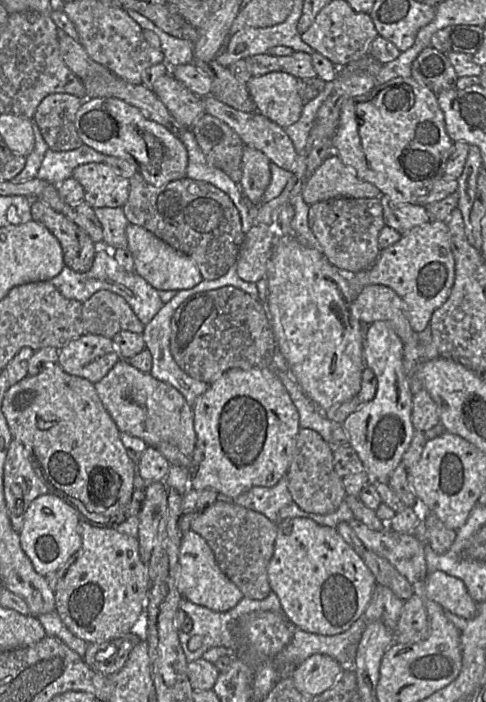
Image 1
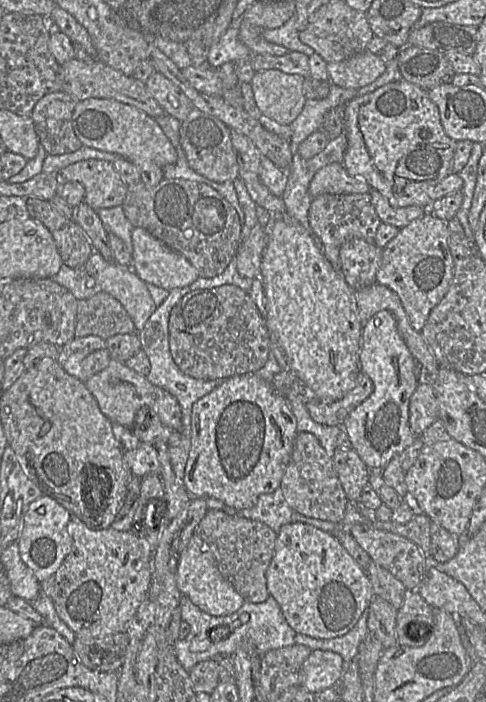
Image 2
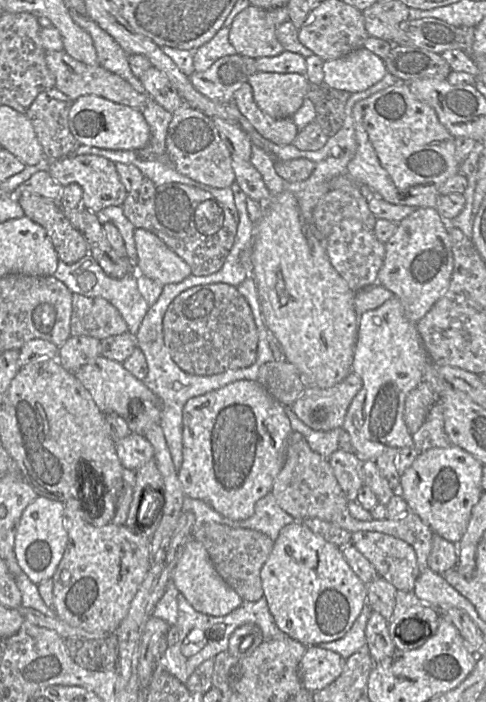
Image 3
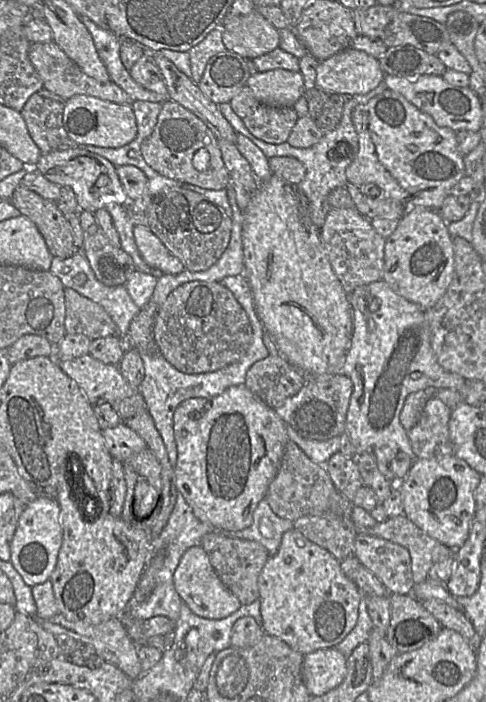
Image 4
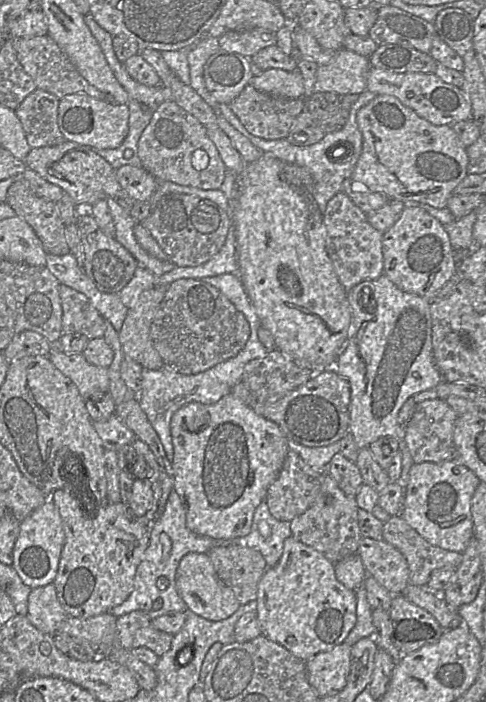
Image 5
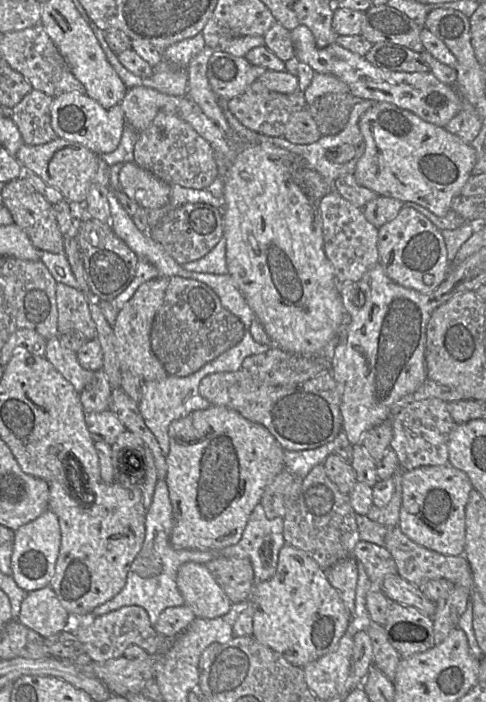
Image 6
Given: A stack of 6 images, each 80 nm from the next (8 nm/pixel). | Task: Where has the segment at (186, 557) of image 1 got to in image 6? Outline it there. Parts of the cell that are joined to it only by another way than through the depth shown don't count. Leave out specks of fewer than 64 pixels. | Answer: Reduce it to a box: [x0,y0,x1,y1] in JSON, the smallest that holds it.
[177,561,232,619]

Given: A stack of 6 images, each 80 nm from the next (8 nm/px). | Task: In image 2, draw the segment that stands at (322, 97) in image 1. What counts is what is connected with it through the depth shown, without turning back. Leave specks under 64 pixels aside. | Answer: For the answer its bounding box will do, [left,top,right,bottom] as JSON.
[289,84,347,154]

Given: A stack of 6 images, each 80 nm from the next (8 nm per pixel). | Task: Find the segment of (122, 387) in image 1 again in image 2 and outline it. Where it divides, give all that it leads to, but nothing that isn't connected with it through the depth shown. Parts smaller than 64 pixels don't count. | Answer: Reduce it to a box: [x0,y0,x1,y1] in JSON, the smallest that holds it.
[86,359,182,445]

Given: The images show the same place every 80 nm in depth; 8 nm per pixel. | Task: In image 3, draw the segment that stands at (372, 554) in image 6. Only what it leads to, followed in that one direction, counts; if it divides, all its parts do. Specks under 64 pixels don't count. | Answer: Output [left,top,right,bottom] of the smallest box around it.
[351,531,420,591]

